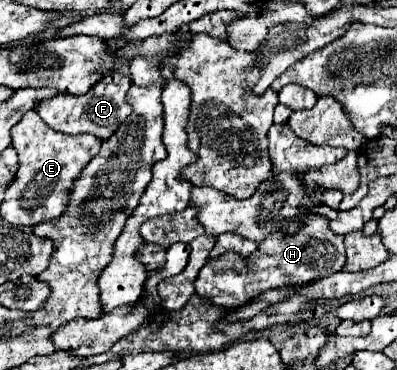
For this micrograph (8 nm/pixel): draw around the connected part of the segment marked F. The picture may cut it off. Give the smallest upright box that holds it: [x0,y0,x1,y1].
[36,72,132,140]

